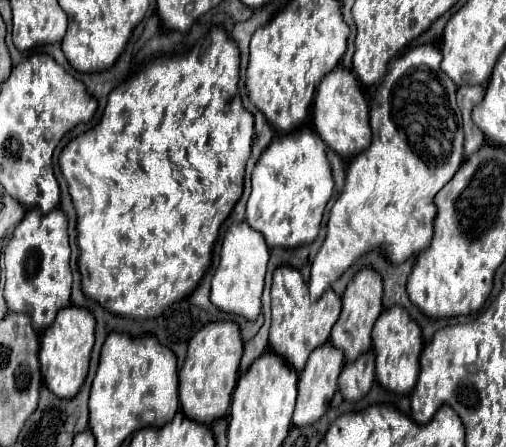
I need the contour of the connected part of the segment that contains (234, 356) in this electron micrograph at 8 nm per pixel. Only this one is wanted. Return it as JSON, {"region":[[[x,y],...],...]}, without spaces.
{"region":[[[217,321],[199,329],[189,341],[187,359],[179,371],[179,399],[183,413],[197,421],[211,425],[215,419],[225,417],[231,403],[231,393],[239,377],[239,361],[243,353],[243,341],[239,327],[233,321]]]}

